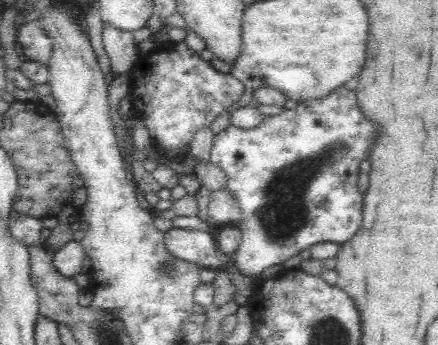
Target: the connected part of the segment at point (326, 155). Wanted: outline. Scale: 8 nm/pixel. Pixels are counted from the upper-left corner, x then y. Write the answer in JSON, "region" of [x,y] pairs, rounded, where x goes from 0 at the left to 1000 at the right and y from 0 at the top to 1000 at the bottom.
{"region":[[[774,246],[753,270],[680,293],[662,316],[630,333],[600,333],[568,371],[523,359],[486,391],[479,467],[518,513],[518,545],[543,580],[553,699],[537,722],[539,774],[553,791],[580,797],[680,736],[719,704],[783,707],[826,652],[831,559],[817,542],[826,472],[849,455],[872,397],[868,351],[824,316],[813,258]]]}

